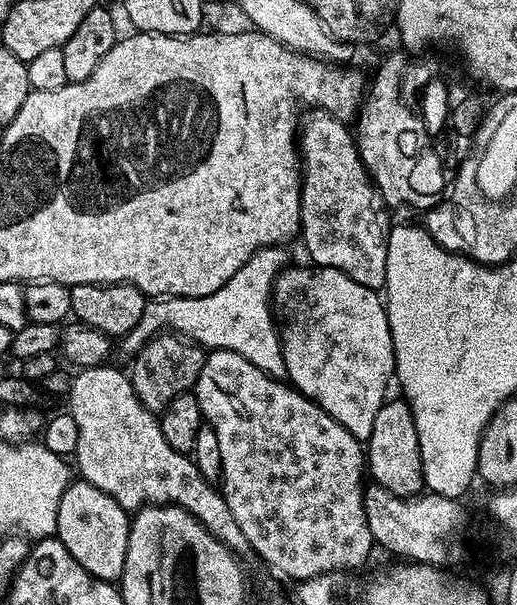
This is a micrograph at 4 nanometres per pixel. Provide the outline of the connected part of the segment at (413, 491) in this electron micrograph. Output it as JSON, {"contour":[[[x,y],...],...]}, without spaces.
{"contour":[[[388,399],[383,402],[381,411],[377,411],[377,420],[373,423],[373,435],[365,442],[365,465],[369,477],[374,484],[385,487],[385,491],[393,491],[398,497],[417,497],[424,492],[423,464],[421,463],[421,447],[417,443],[417,431],[413,423],[413,411],[402,399]]]}

